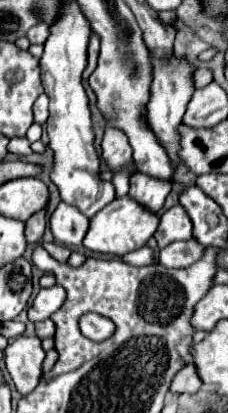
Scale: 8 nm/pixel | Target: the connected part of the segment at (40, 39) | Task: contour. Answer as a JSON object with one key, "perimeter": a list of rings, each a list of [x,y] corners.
{"perimeter":[[[36,23],[36,27],[32,27],[32,31],[28,31],[28,41],[30,43],[44,43],[48,39],[48,25],[46,23]]]}

